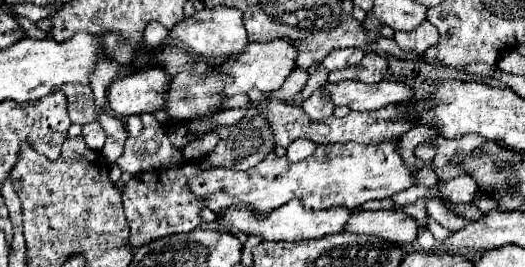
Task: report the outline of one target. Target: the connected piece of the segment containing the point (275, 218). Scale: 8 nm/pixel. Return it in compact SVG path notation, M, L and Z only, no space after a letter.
M292 199L288 201L284 207L278 207L278 211L272 211L270 215L266 215L264 219L258 219L250 207L242 207L242 209L230 209L224 211L218 221L222 223L224 229L228 229L230 225L238 227L240 231L248 233L248 235L260 235L262 239L268 241L304 241L304 239L322 239L326 235L336 235L342 233L348 219L356 213L358 209L350 209L346 205L334 205L328 209L306 209L302 205L302 201Z

